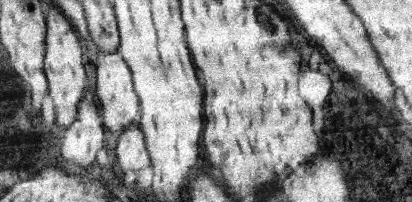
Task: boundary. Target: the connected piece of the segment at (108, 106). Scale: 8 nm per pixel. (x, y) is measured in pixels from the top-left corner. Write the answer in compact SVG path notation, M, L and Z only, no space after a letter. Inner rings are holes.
M118 51L111 54L100 54L96 72L96 95L99 106L104 112L105 127L116 135L123 134L123 131L127 130L131 123L138 122L141 117L141 102L136 93L132 69Z

